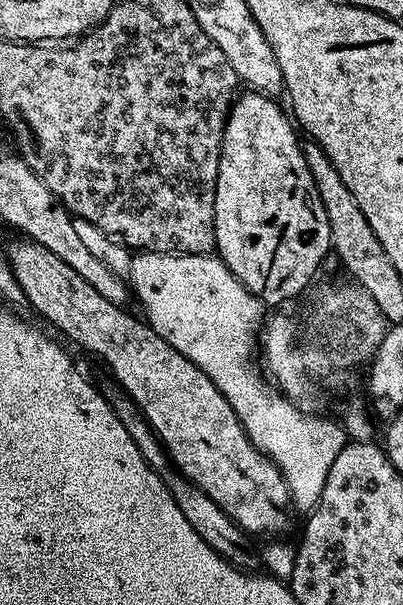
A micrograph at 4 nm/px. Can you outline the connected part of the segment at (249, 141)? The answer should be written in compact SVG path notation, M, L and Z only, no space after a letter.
M255 90L242 92L233 99L220 143L220 165L214 194L215 251L261 303L271 306L298 295L315 278L320 263L330 256L330 222L326 222L322 198L318 198L310 166L306 166L302 140L296 137L297 129L289 113L285 109L284 113L273 97L263 96Z

